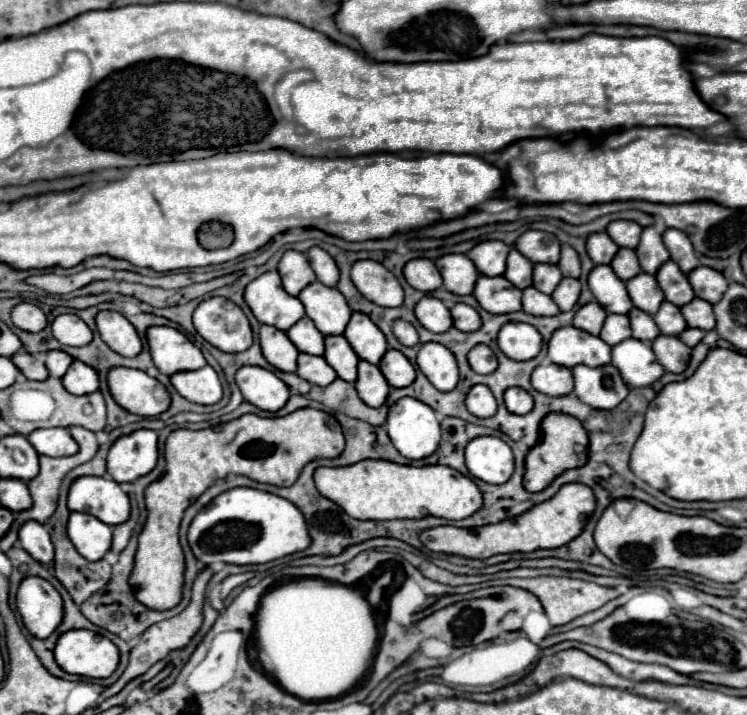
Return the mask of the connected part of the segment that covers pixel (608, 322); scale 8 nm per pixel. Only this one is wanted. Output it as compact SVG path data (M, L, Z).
M607 315L599 337L611 347L621 343L623 339L629 339L631 337L631 327L629 327L627 315Z

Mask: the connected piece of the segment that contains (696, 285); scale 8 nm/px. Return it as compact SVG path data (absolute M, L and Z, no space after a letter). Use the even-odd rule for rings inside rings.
M699 265L697 269L693 269L687 277L689 277L689 283L691 283L695 295L709 303L717 303L723 297L723 291L727 291L727 287L729 287L729 283L721 271L715 271L705 265Z

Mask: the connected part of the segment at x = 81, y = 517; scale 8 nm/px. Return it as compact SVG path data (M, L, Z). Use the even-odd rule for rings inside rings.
M71 513L67 535L87 561L99 561L111 547L111 527L87 513Z

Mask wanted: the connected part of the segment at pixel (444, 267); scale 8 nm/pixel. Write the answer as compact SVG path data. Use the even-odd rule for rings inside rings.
M449 253L435 259L435 265L441 271L443 287L455 295L471 295L475 281L479 277L477 267L467 259L467 255Z

